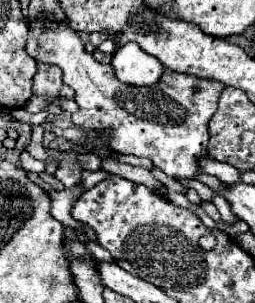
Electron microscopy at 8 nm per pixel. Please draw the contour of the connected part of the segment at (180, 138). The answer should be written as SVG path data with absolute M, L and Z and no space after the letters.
M30 25L26 51L38 61L54 63L62 69L64 83L76 91L74 101L80 107L80 111L72 115L74 125L86 131L112 127L112 141L108 143L112 151L146 157L154 167L174 179L194 179L202 173L200 159L208 157L208 121L216 113L216 105L224 89L220 83L164 69L160 81L150 87L124 85L116 79L110 65L98 63L84 51L84 43L78 33L68 25L56 25L50 29Z

